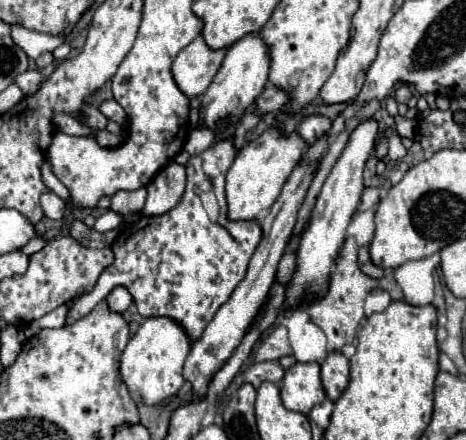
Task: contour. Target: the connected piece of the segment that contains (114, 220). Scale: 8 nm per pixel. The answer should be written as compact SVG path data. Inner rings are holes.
M107 210L105 214L101 214L101 216L97 218L97 222L95 222L93 228L95 228L97 232L107 232L107 230L115 230L119 224L121 224L121 216L115 214L113 210Z

